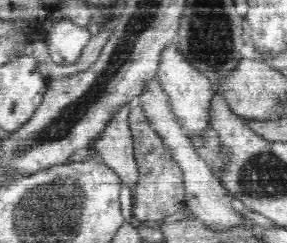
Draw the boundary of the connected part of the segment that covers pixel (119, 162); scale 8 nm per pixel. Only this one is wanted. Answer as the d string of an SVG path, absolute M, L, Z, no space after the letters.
M126 102L109 119L104 131L95 139L92 150L126 184L131 192L138 185L139 173L135 163L133 135L130 131L130 109L135 102Z

